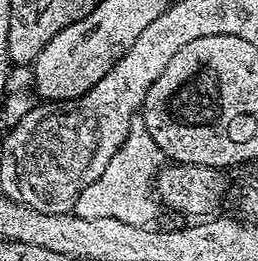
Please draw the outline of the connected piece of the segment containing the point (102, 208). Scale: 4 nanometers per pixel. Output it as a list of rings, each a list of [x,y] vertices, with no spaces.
[[[137,119],[131,123],[125,141],[105,167],[105,172],[81,193],[73,213],[84,218],[114,217],[131,225],[148,226],[159,210],[156,185],[158,172],[166,161],[160,145],[150,136],[142,120]]]

